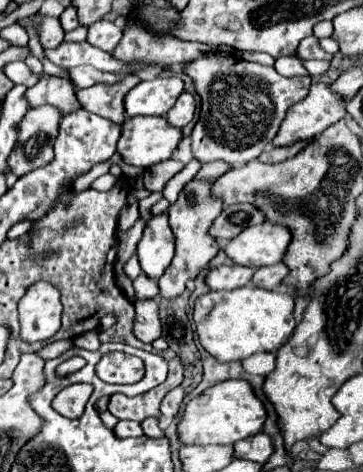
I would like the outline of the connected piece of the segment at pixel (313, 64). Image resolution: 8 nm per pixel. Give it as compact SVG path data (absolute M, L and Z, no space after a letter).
M309 60L309 62L305 62L305 68L311 76L321 76L327 72L329 60Z

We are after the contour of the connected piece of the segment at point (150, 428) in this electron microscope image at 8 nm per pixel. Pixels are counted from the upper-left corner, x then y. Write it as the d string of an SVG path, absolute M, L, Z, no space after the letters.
M155 418L143 420L141 428L143 428L143 432L145 432L147 438L163 438L163 430L157 426L157 420Z

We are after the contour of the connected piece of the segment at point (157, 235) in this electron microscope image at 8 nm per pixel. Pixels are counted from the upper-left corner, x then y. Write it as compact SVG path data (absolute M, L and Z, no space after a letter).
M167 214L151 216L151 220L143 230L143 238L137 244L139 264L141 270L147 274L147 278L159 280L163 276L163 272L171 264L173 248L175 248L175 240L167 224Z

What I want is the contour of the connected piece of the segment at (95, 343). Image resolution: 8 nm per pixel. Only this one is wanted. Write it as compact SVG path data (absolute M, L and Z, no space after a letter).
M91 330L91 332L85 332L85 334L77 336L77 338L73 340L73 346L83 348L83 350L99 350L101 342L99 342L99 334L97 334L97 330Z

